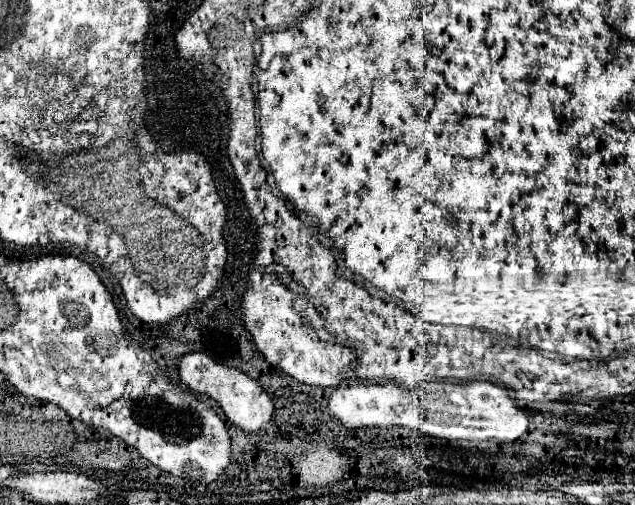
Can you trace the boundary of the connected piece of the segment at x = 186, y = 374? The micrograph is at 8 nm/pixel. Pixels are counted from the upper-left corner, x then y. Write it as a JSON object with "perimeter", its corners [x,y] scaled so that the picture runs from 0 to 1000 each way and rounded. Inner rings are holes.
{"perimeter":[[[293,699],[293,703],[287,703],[283,715],[280,715],[280,743],[283,743],[283,754],[290,762],[296,762],[299,770],[334,786],[350,806],[359,834],[375,842],[378,850],[384,850],[391,857],[413,850],[428,830],[431,798],[422,786],[422,778],[409,766],[409,758],[394,750],[378,731],[340,719],[324,699]]]}

